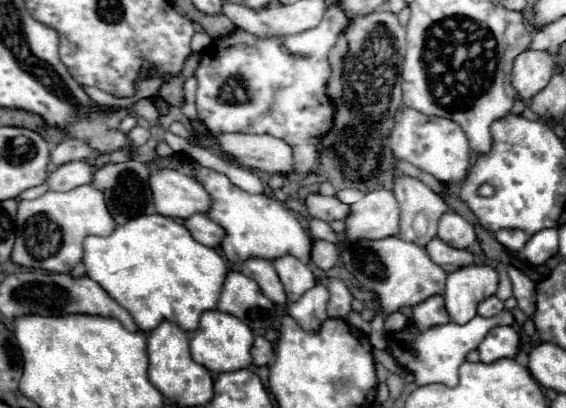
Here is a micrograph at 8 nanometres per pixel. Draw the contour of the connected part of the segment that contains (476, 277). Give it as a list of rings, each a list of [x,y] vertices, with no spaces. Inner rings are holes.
[[[475,263],[475,265],[465,265],[459,267],[457,271],[447,275],[445,283],[445,305],[447,313],[451,315],[453,321],[469,321],[475,317],[475,305],[479,301],[495,295],[499,287],[499,273],[493,265],[485,263]]]

